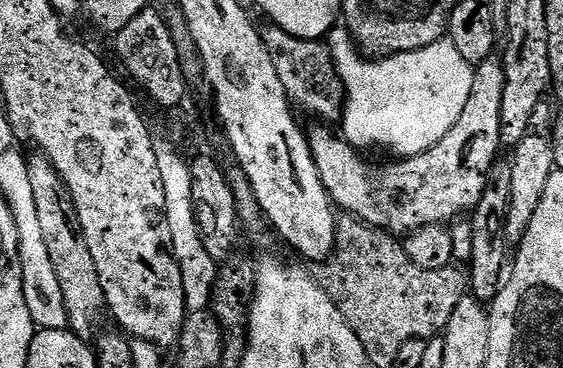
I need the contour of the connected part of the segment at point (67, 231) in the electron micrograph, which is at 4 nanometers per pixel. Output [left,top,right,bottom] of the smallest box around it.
[27,151,106,338]

